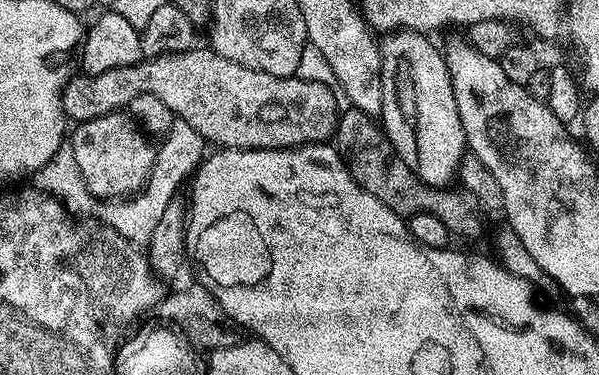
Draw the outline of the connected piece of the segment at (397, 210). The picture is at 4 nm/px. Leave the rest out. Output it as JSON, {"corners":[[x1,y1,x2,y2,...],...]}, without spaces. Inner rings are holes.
{"corners":[[347,108,340,113,339,122,335,126,334,145,344,162,351,170,353,180,369,196,377,196,385,208,389,208,394,214,406,220,414,214,432,214,445,224,445,228,458,238,479,238,483,234,483,206,473,196,473,192,462,188,444,188,425,184,401,160,401,156,393,148,386,133,378,121,373,120,372,115,354,108]]}

